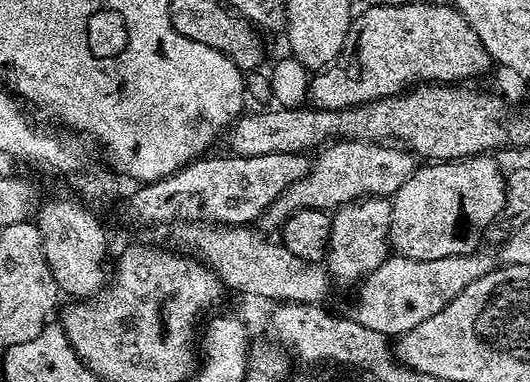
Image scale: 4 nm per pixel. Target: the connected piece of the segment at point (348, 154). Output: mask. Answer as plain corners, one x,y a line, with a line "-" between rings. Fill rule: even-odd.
343,139
323,146
310,165
310,171
300,181
296,181
268,208
264,222
274,229
281,228
289,215
300,209
316,209
327,213
344,206
357,203
359,199
371,197
392,197
408,181
416,169
416,159
397,145
364,143
361,139

